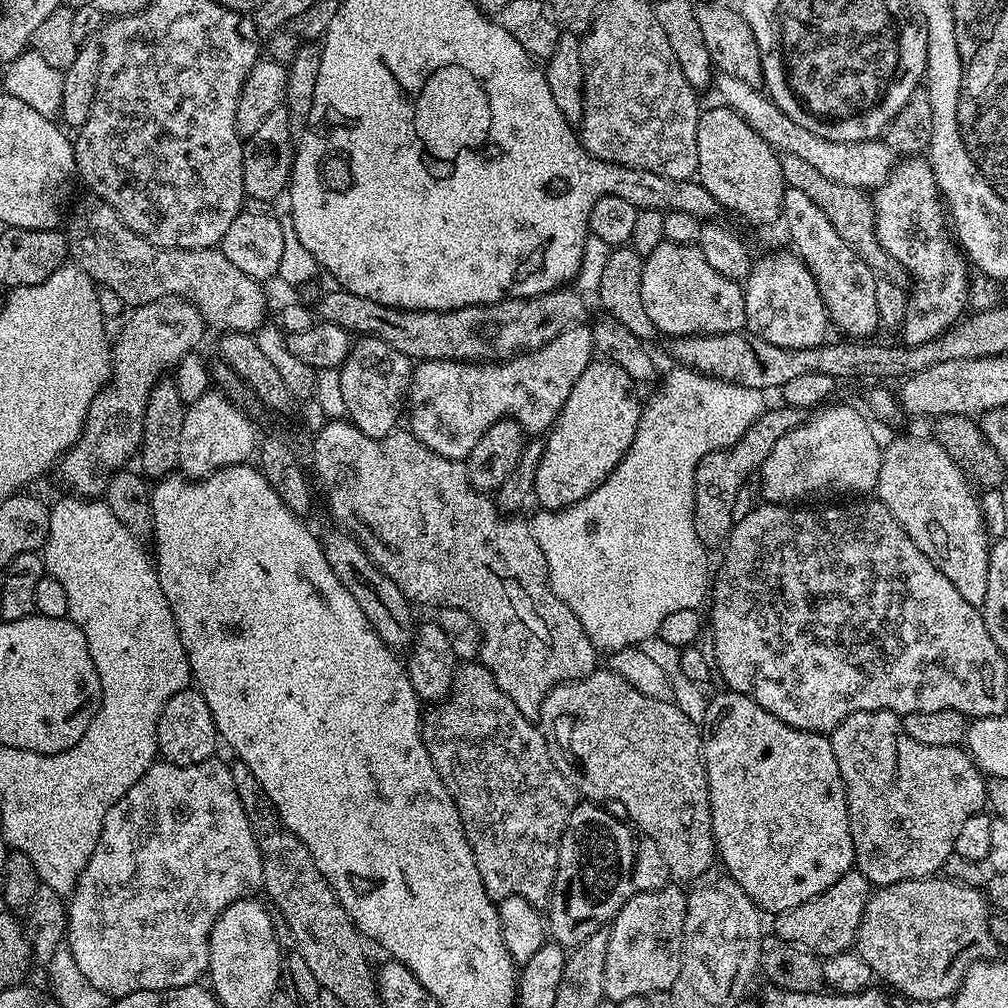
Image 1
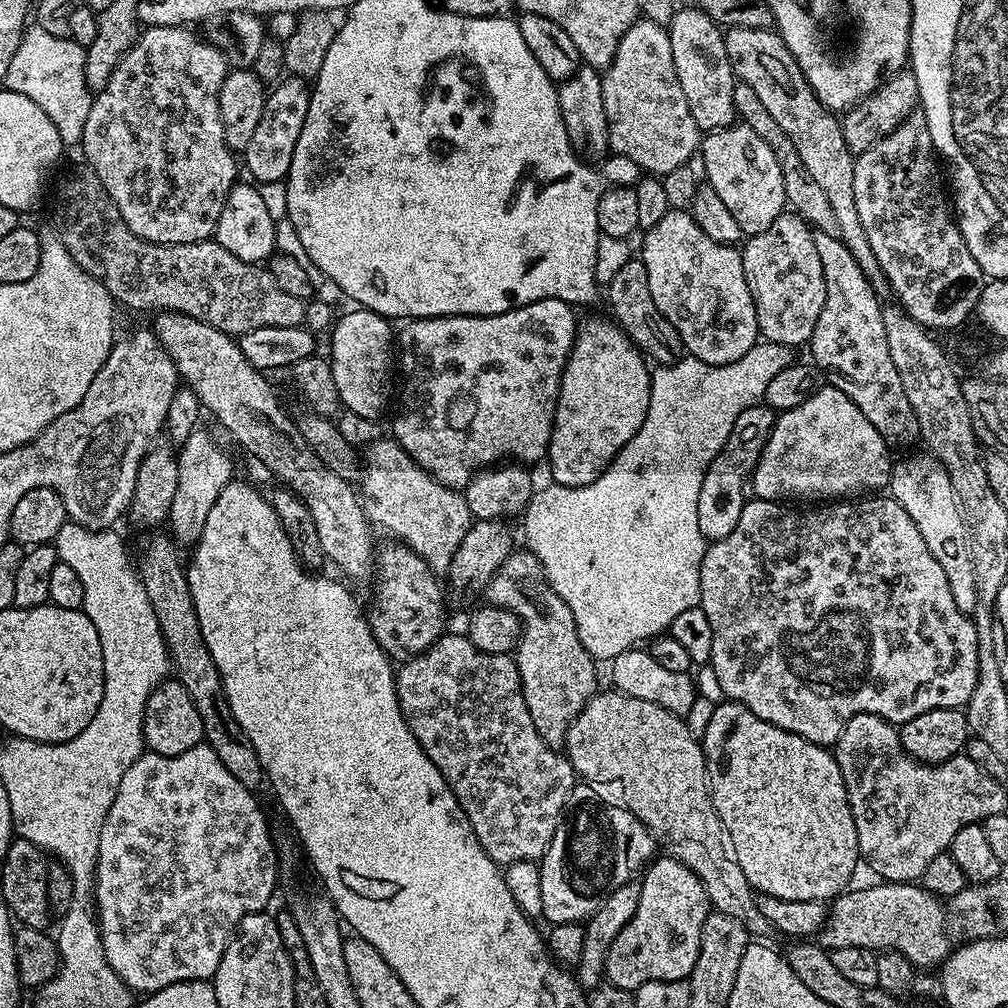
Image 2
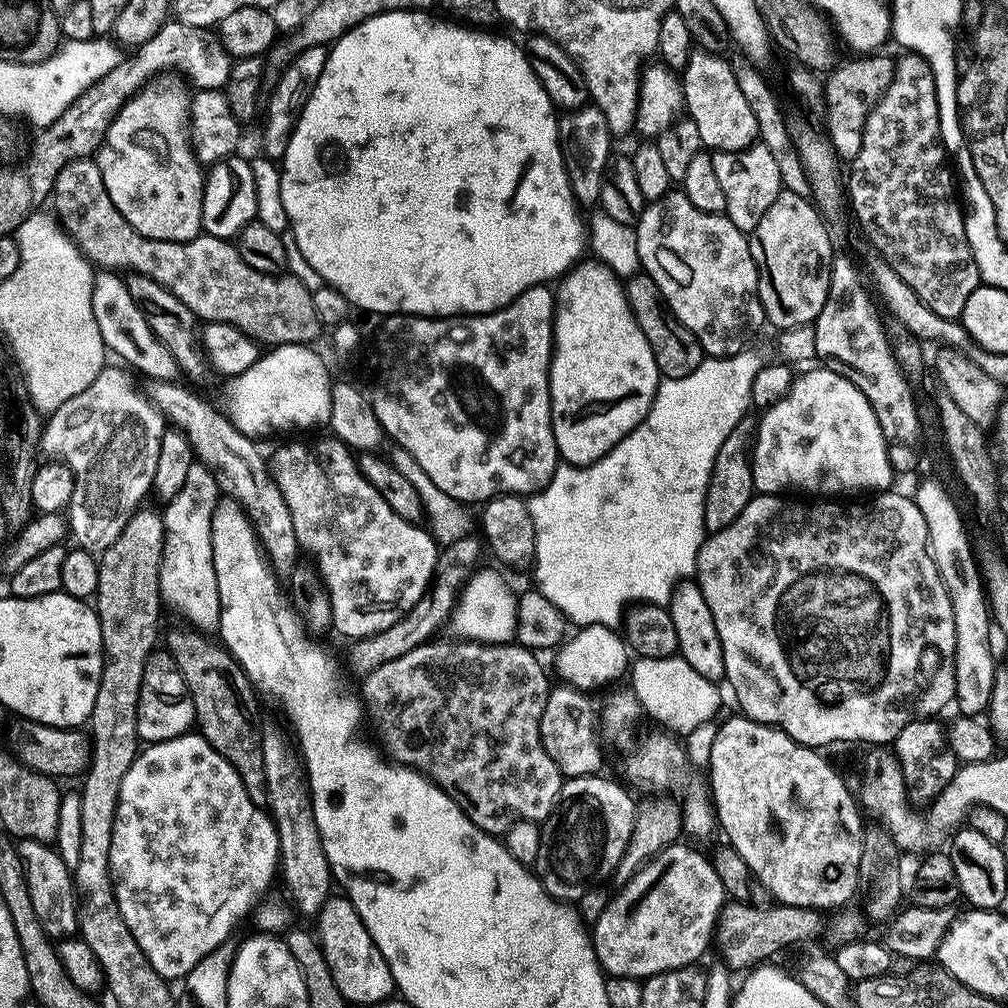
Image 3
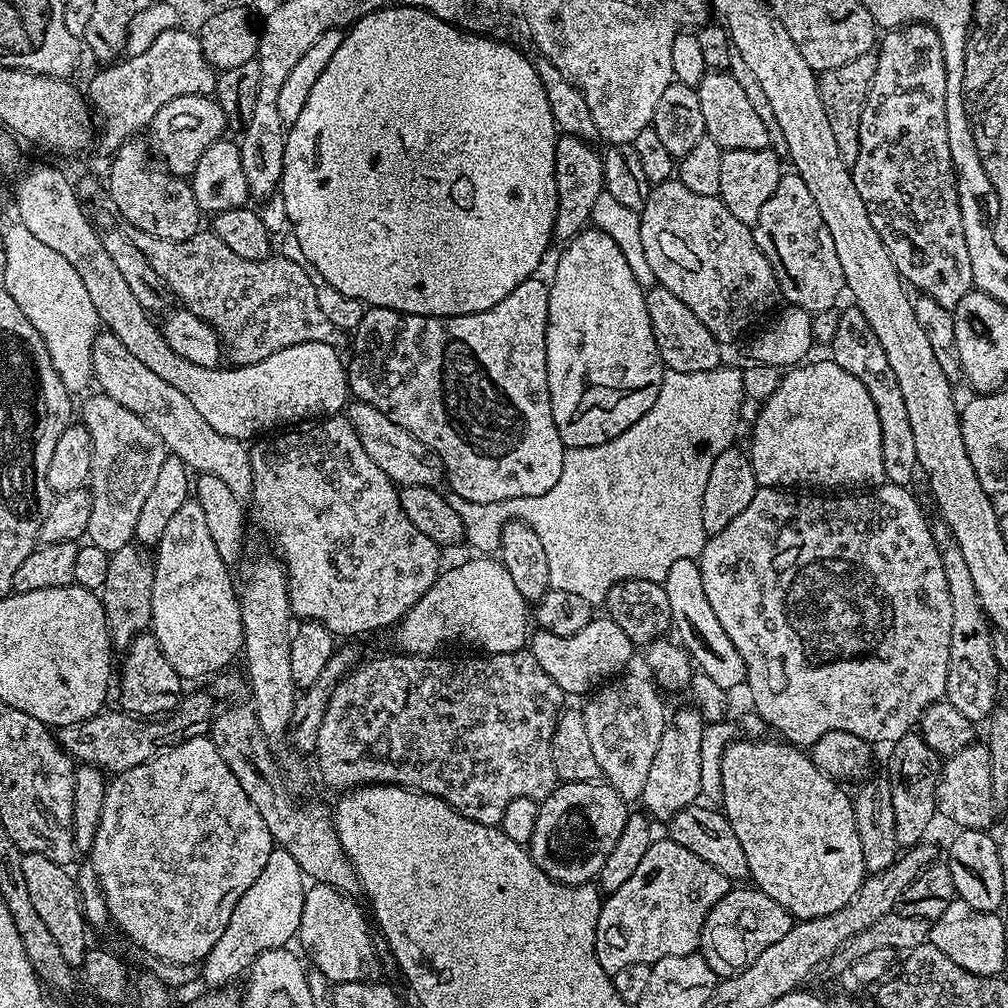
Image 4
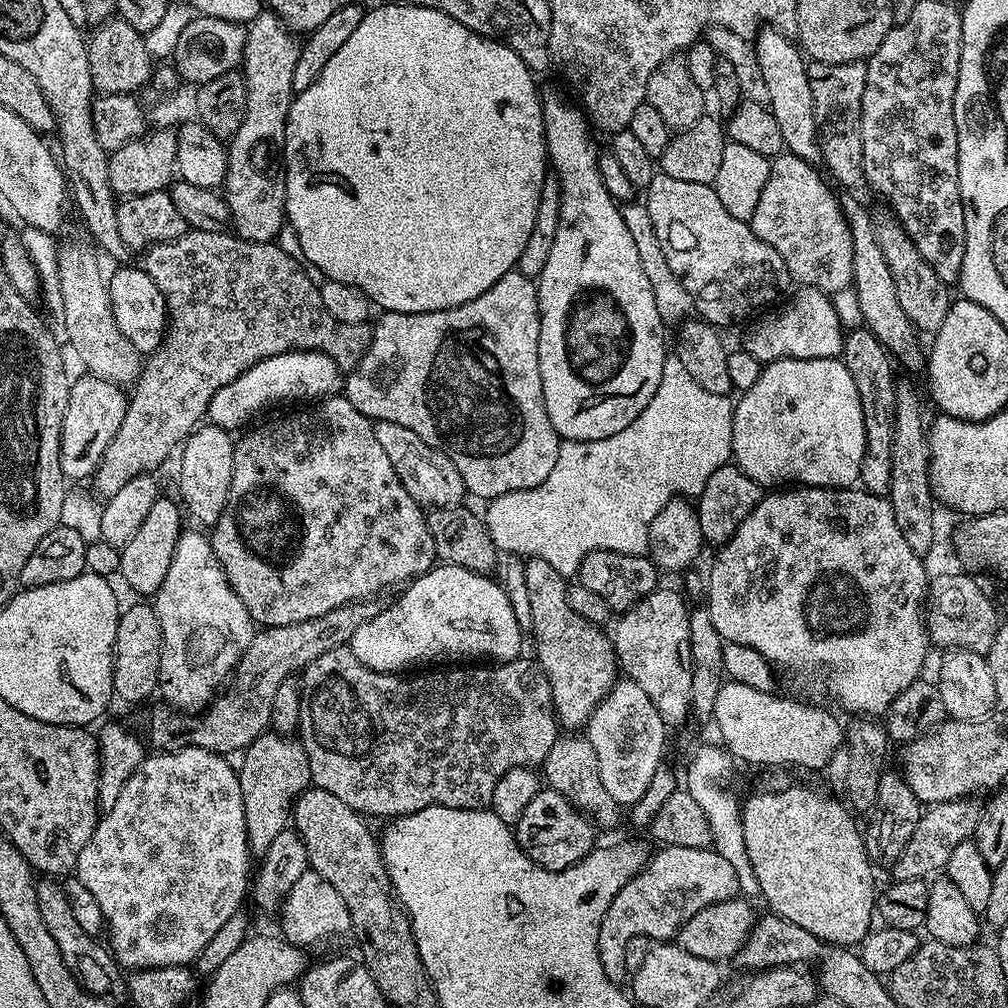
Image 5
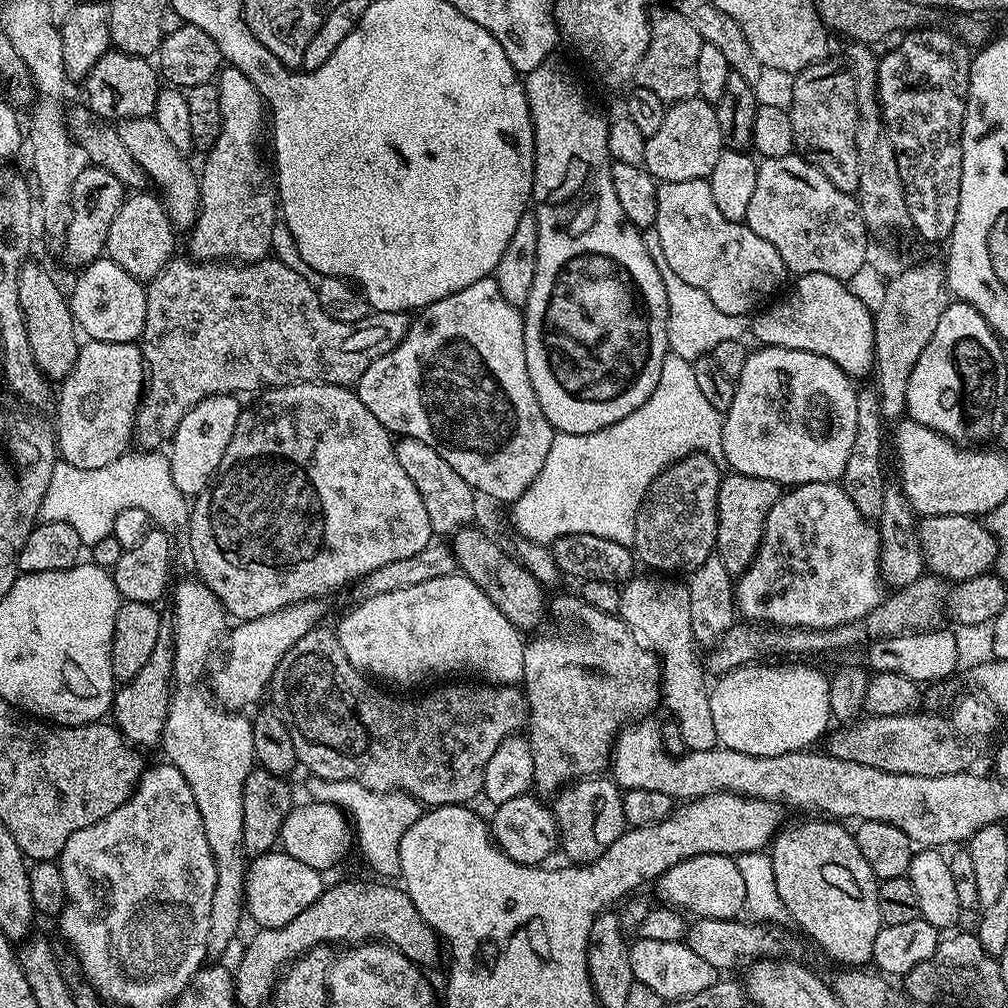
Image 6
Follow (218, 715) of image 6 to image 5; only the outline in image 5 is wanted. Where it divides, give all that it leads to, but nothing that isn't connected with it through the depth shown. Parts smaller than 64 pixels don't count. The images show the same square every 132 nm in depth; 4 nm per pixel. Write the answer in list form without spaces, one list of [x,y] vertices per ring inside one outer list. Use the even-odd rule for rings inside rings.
[[[181,531],[178,538],[178,546],[174,546],[174,562],[170,562],[170,570],[166,574],[166,578],[162,582],[162,586],[156,591],[154,597],[154,607],[158,614],[158,622],[162,626],[162,646],[160,647],[160,682],[158,685],[158,696],[161,696],[165,705],[171,706],[173,709],[181,712],[195,713],[197,710],[203,710],[212,702],[212,697],[221,691],[223,685],[227,684],[232,673],[236,671],[236,664],[240,661],[240,656],[246,650],[246,646],[250,646],[254,635],[254,621],[250,618],[250,614],[246,610],[246,606],[242,606],[242,602],[238,598],[238,594],[234,594],[234,590],[230,586],[230,582],[226,578],[222,566],[218,562],[218,558],[212,549],[211,539],[207,535],[204,536],[200,532]]]

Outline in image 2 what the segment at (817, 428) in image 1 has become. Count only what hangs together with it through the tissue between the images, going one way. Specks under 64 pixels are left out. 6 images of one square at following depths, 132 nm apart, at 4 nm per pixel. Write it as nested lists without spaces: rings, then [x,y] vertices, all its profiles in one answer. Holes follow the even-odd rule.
[[[820,386],[806,398],[806,402],[802,402],[802,406],[794,406],[794,410],[777,415],[774,430],[750,477],[750,488],[756,491],[753,493],[759,499],[777,502],[832,502],[837,498],[876,494],[887,489],[892,479],[893,461],[888,460],[888,452],[890,448],[884,443],[882,434],[870,426],[866,414],[862,414],[842,390]]]

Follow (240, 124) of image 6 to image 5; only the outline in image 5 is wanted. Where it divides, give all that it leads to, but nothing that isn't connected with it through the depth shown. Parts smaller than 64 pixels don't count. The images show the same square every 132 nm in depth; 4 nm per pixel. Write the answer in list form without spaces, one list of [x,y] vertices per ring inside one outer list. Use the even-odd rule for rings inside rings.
[[[261,10],[248,21],[242,71],[246,82],[246,114],[242,126],[227,141],[228,165],[222,195],[230,210],[231,227],[241,240],[255,244],[275,241],[286,227],[284,139],[288,111],[294,99],[292,79],[301,41],[274,13]]]

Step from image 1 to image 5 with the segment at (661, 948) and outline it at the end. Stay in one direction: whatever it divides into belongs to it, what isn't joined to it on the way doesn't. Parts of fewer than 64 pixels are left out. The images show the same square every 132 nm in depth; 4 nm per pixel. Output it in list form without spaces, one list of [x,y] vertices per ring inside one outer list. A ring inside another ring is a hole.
[[[690,846],[661,847],[660,853],[653,855],[645,864],[644,869],[610,902],[610,910],[606,910],[606,918],[602,918],[602,926],[598,930],[598,954],[602,958],[602,970],[606,970],[606,978],[610,978],[616,984],[623,985],[626,980],[624,969],[626,942],[635,935],[646,935],[651,938],[675,938],[680,933],[680,927],[698,910],[710,906],[714,902],[733,899],[739,893],[738,874],[734,874],[734,866],[722,858],[711,847],[691,848]]]

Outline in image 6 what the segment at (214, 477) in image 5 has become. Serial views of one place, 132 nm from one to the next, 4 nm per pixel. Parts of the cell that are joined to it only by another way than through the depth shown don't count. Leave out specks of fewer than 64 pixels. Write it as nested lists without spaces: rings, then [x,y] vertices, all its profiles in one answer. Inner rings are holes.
[[[235,395],[208,396],[194,405],[178,422],[178,430],[170,441],[170,459],[174,486],[186,498],[195,498],[211,485],[218,466],[222,462],[222,454],[226,454],[226,446],[230,446],[230,438],[234,438],[234,426],[242,411]]]

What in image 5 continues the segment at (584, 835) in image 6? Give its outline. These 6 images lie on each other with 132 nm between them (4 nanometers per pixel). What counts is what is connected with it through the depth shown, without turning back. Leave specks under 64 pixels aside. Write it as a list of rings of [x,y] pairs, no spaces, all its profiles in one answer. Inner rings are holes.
[[[557,735],[554,746],[550,746],[550,754],[546,754],[544,759],[542,780],[547,787],[569,800],[576,811],[591,817],[601,829],[612,828],[619,822],[621,805],[610,798],[606,786],[602,786],[602,778],[598,774],[598,754],[594,754],[594,746],[590,746],[587,735]]]

